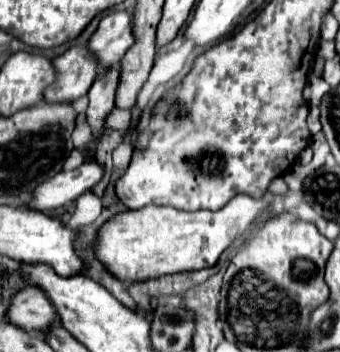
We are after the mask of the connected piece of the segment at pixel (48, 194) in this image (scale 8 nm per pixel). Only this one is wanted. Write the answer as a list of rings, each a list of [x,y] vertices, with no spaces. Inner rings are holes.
[[[95,160],[83,162],[79,168],[69,170],[69,172],[63,170],[61,174],[49,178],[49,182],[41,184],[33,192],[33,200],[29,208],[47,210],[47,208],[59,208],[69,202],[75,202],[81,194],[93,190],[95,184],[101,182],[103,174],[105,174],[103,164]]]

